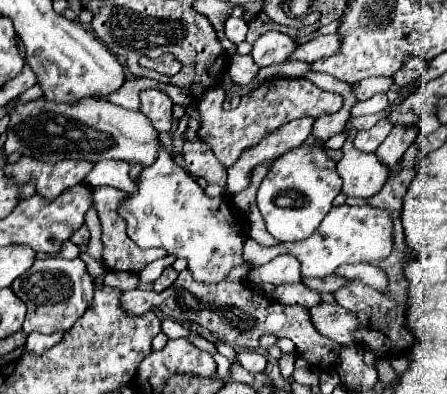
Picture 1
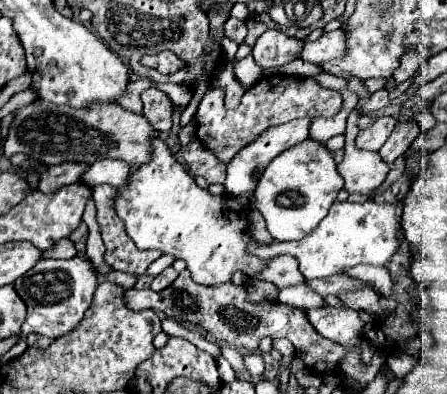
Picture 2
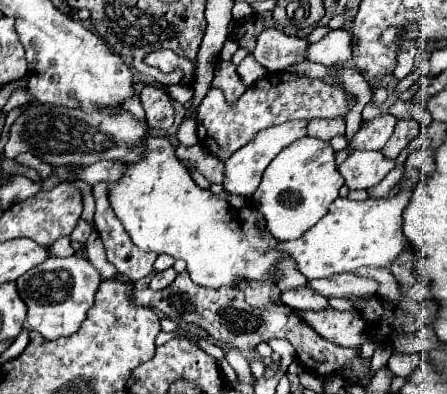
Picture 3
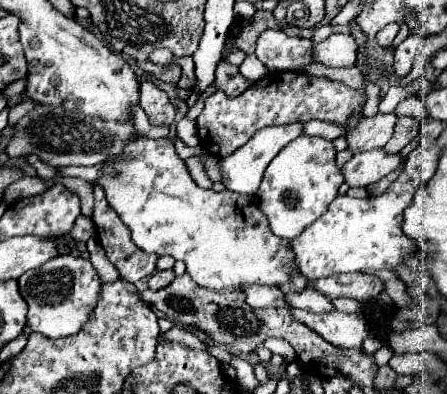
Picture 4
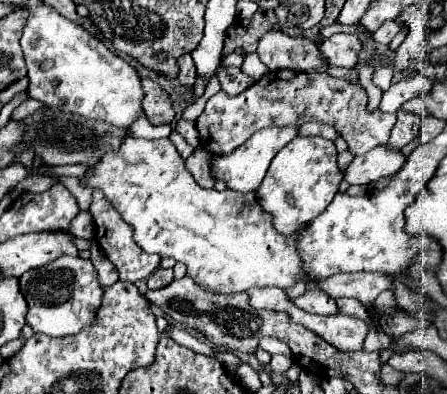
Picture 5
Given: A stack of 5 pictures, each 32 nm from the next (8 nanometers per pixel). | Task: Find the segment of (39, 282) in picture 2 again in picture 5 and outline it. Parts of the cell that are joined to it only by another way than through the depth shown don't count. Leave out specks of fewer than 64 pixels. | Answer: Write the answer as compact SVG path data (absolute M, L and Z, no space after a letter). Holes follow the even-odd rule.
M60 256L58 260L20 276L20 292L30 308L26 314L26 324L30 324L34 332L58 338L78 334L96 322L94 316L102 304L104 290L96 280L96 268L90 260Z

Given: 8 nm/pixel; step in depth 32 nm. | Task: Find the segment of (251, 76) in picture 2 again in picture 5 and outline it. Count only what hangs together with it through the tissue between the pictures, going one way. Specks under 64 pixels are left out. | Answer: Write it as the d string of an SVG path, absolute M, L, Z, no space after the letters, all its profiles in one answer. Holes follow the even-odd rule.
M246 54L246 56L244 56L242 70L244 70L248 76L252 76L254 80L260 80L260 78L268 72L268 68L264 68L264 64L260 62L260 58L258 58L256 54Z

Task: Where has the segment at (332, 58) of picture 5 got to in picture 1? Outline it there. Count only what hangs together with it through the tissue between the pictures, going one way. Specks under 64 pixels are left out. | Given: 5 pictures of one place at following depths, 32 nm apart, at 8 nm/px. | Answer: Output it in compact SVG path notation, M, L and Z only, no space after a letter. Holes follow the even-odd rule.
M336 32L326 34L326 36L318 36L306 44L302 44L294 56L290 60L304 60L304 62L316 62L316 60L324 60L334 56L338 50L342 48L342 40Z

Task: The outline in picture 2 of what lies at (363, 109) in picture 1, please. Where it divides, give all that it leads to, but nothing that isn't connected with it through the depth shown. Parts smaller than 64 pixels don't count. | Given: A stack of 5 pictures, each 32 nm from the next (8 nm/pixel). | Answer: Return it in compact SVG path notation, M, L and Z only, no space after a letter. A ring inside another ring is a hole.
M385 89L378 90L371 95L370 99L359 109L362 115L367 112L377 111L390 106L388 91Z

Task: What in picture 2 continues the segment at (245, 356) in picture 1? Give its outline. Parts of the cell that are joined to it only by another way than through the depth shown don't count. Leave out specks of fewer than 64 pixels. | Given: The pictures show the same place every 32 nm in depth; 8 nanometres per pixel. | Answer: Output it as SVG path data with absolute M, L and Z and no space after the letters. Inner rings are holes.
M252 354L252 356L244 356L246 368L252 376L262 376L264 374L264 358L260 354Z

